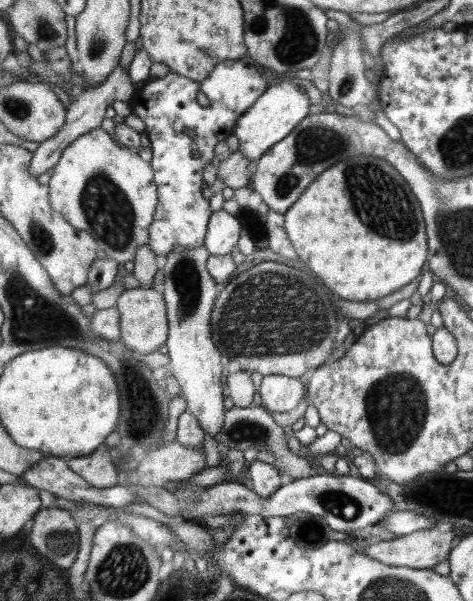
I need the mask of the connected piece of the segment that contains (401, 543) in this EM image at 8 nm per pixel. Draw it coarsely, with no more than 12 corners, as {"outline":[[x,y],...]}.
{"outline":[[434,527],[368,545],[388,566],[429,569],[448,559],[456,532]]}

